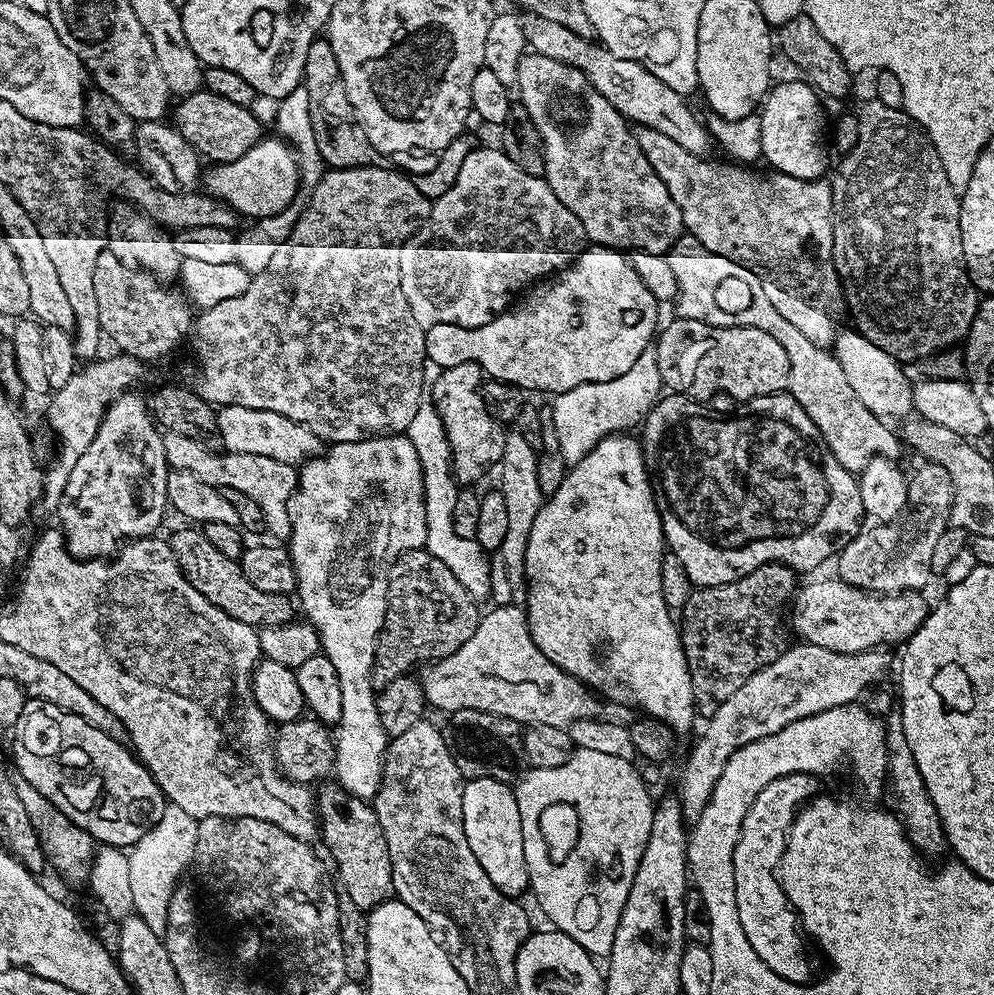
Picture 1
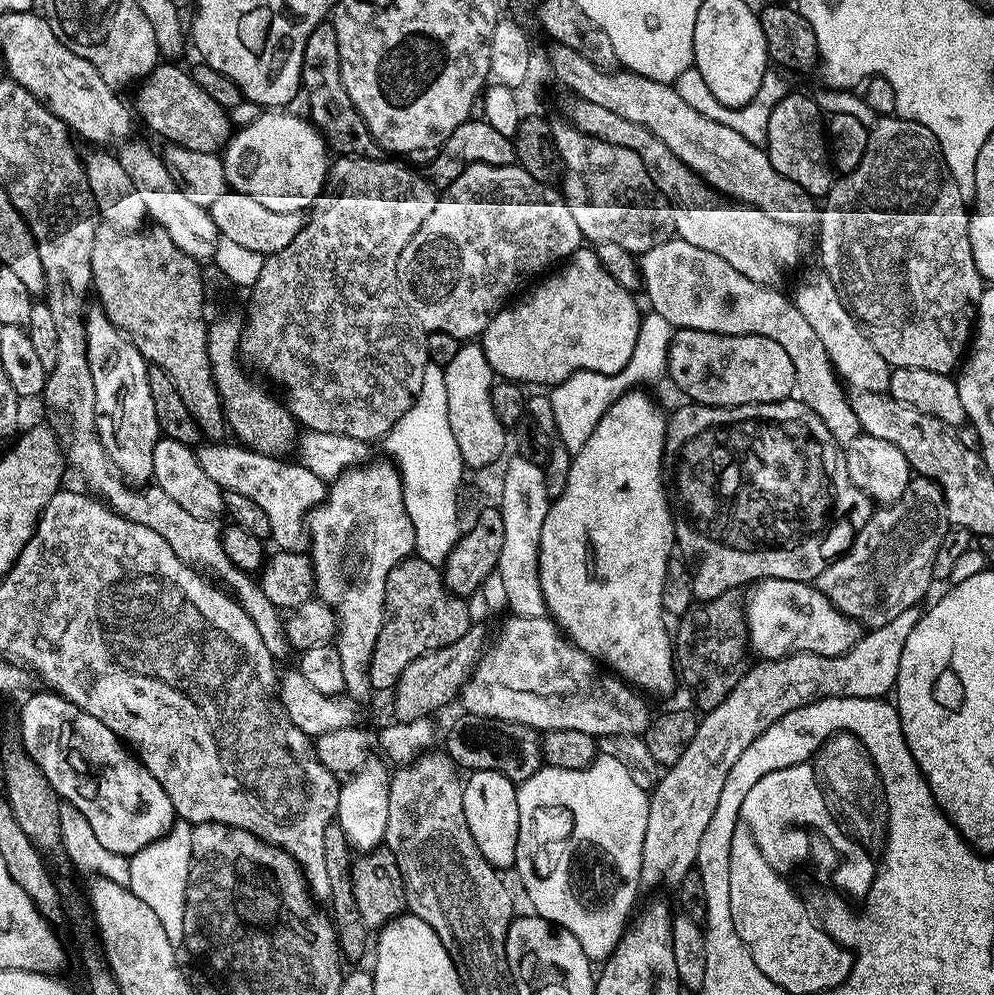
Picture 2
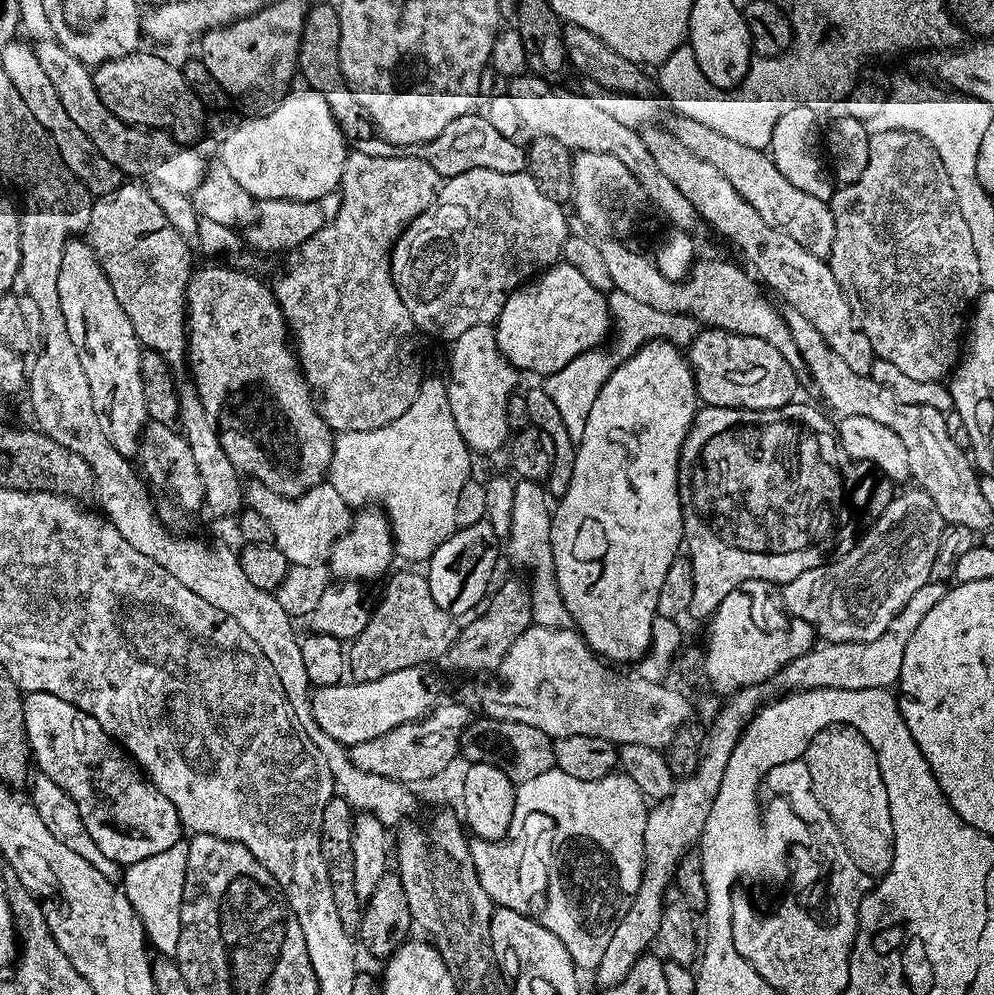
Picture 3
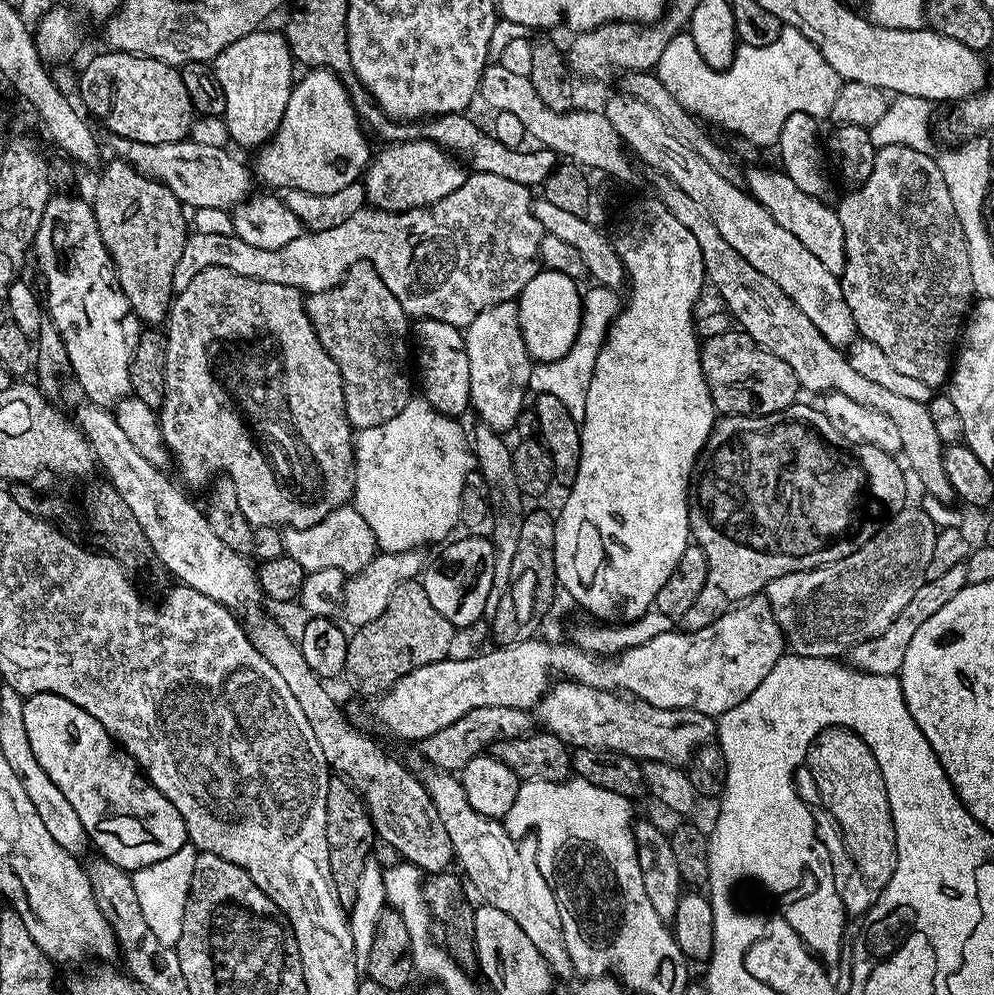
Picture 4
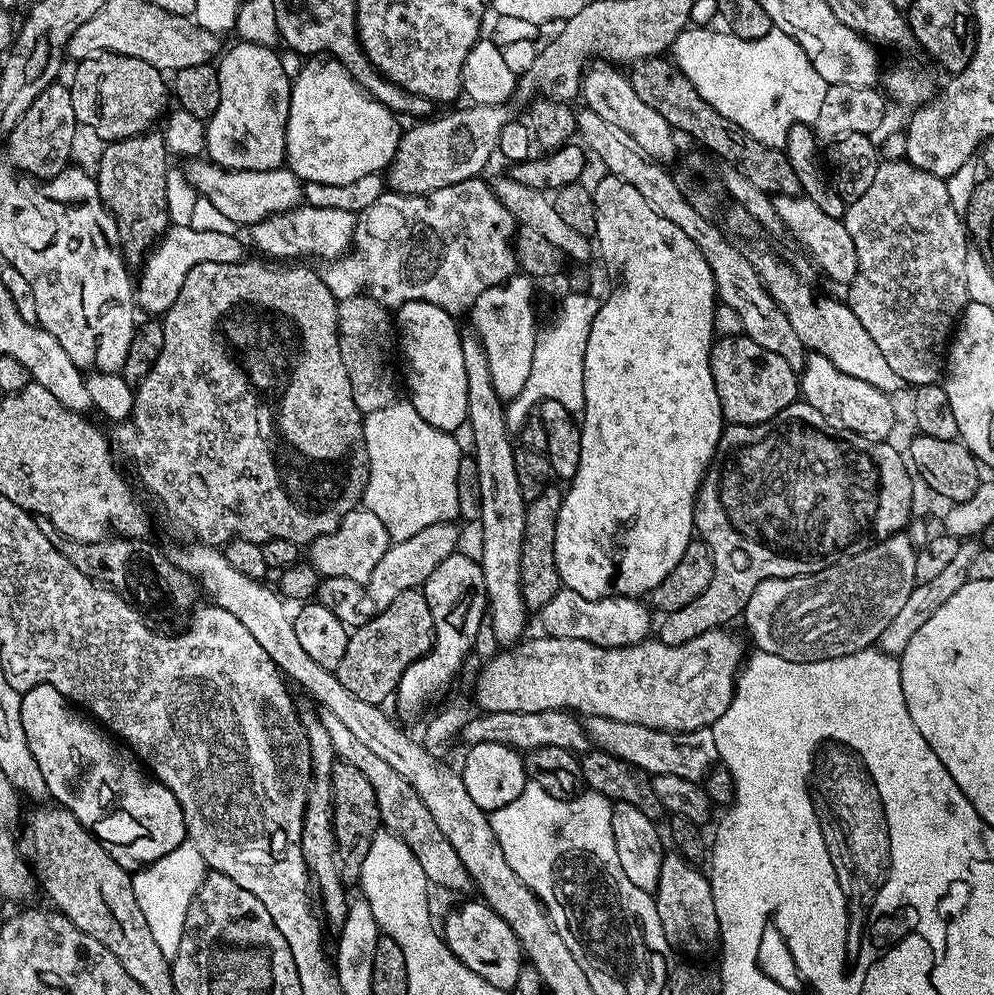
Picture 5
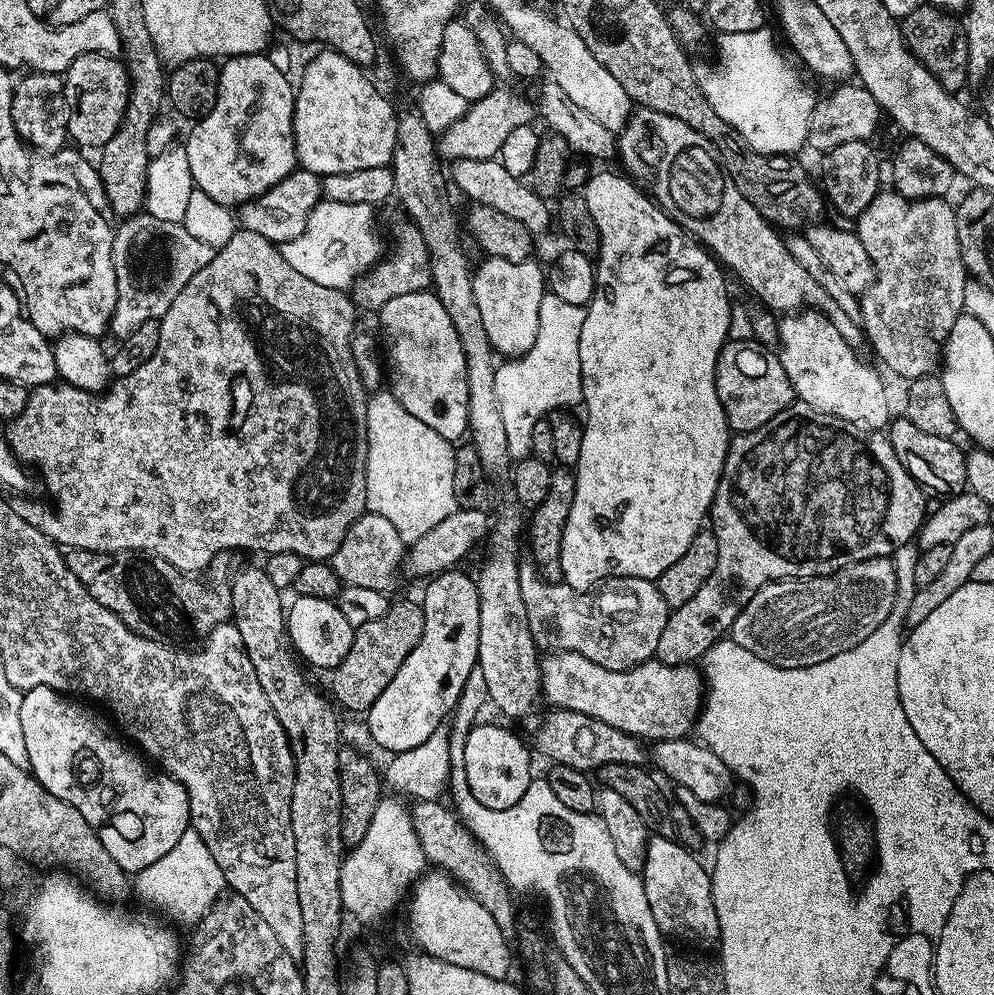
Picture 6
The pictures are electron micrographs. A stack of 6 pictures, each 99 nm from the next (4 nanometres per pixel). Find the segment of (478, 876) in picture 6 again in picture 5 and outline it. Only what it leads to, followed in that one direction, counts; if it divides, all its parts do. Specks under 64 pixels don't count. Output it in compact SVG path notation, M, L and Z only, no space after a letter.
M321 711L319 717L322 726L326 726L326 731L330 734L330 742L334 742L337 757L350 762L350 766L355 766L357 770L362 770L362 774L366 774L366 779L370 781L370 786L374 786L374 798L378 798L381 825L398 838L402 838L402 842L406 842L410 850L414 850L414 858L422 862L422 874L426 874L429 885L436 887L437 884L438 887L449 888L452 892L471 889L472 878L466 866L462 866L462 858L458 858L454 846L450 846L450 841L442 834L442 830L438 830L438 822L434 822L430 810L426 810L426 802L418 798L414 786L410 786L410 782L406 782L402 774L396 773L383 758L378 758L378 754L369 750L334 714Z

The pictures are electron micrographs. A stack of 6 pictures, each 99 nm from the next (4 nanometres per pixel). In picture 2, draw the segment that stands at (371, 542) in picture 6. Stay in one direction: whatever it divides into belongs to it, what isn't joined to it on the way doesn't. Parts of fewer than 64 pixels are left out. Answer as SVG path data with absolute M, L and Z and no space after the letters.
M208 442L199 449L202 470L206 470L206 474L210 474L225 493L245 495L265 512L270 520L271 543L276 543L279 551L307 553L310 548L308 514L324 501L329 485L302 463L287 464L287 459L255 452L236 442L228 443Z

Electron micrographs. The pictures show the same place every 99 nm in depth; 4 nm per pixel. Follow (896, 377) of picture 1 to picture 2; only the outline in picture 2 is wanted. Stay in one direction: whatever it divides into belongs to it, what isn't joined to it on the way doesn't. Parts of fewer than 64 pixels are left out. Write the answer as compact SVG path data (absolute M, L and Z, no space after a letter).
M817 274L813 280L802 281L796 288L794 303L802 318L810 322L814 334L818 334L818 342L822 342L837 377L849 389L856 392L887 393L892 368L886 362L886 358L882 358L882 354L874 350L870 338L866 338L863 328L856 323L852 313L840 301L838 290L828 276Z

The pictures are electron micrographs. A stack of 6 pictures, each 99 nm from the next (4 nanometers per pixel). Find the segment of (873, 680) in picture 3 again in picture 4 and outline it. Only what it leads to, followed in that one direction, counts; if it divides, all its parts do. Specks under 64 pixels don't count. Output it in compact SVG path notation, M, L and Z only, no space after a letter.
M964 563L953 566L948 573L941 574L938 578L925 580L922 586L918 586L918 590L914 590L914 598L910 598L909 604L896 615L894 622L890 622L890 626L886 626L886 630L882 630L882 634L848 649L846 653L847 663L859 672L866 674L874 674L875 676L897 675L904 665L906 650L910 646L910 642L914 642L914 633L922 627L922 622L929 620L933 614L938 614L938 610L942 610L942 606L946 606L946 602L950 602L954 598L954 594L958 594L958 590L962 590L967 583Z

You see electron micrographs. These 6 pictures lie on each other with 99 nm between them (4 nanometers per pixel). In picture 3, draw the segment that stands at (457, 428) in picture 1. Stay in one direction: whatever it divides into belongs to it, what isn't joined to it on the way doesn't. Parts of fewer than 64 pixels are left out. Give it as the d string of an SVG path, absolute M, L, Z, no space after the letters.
M491 324L473 326L466 330L457 340L451 341L452 362L448 368L452 377L447 377L448 397L450 398L450 414L454 414L454 426L458 426L458 434L462 434L469 449L476 454L495 454L500 447L507 445L510 431L507 424L507 402L517 391L516 376L518 369L506 359L499 348L495 327Z

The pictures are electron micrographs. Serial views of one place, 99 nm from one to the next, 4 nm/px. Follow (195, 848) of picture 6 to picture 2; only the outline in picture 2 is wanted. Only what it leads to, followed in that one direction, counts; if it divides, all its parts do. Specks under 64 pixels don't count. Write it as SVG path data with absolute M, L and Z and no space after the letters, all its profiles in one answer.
M177 819L165 836L135 852L128 861L130 882L127 887L131 888L138 898L142 898L142 902L146 902L150 910L154 910L158 922L162 922L162 930L166 930L166 938L170 938L170 942L177 946L184 943L184 907L190 870L191 833L192 825L186 820Z

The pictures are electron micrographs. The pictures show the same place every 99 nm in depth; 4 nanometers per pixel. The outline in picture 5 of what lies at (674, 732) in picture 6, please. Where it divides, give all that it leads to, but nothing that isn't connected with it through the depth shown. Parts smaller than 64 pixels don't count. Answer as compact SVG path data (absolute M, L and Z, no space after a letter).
M723 627L698 634L698 638L690 638L690 642L684 642L682 646L666 646L658 638L645 638L625 648L603 648L578 638L539 635L533 640L521 639L515 646L498 651L488 664L479 669L476 704L481 713L567 710L584 718L614 718L618 722L667 732L711 728L722 714L726 714L726 706L730 706L736 694L736 678L746 656L739 638L731 636Z

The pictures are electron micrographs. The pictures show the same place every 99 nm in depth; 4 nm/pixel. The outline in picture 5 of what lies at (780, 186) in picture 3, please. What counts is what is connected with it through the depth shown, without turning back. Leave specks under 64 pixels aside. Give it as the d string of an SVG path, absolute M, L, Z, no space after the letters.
M803 194L775 197L774 210L778 210L778 218L782 218L787 235L792 235L816 259L817 266L834 283L841 286L851 284L858 270L858 254L854 250L850 230L846 230L843 220L829 218L815 202L810 202L810 198Z

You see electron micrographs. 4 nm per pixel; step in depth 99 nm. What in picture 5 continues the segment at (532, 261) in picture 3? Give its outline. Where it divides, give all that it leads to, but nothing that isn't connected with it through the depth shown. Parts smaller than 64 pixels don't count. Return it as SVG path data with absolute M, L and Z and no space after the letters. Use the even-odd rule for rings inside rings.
M484 178L442 186L423 196L405 196L403 192L385 190L378 202L366 206L366 210L356 216L354 247L340 259L325 263L322 275L330 294L334 294L338 302L364 293L389 310L398 309L406 302L416 302L433 304L449 314L467 313L485 290L517 275L513 248L517 229L516 219ZM199 226L169 227L142 261L144 269L140 272L140 280L138 276L135 281L134 299L143 311L144 308L148 311L148 314L169 312L174 306L172 296L178 298L178 290L182 290L182 282L186 282L186 274L190 274L194 266L202 266L202 262L233 264L245 259L245 256L243 246L228 232L219 232L216 228L199 228Z

